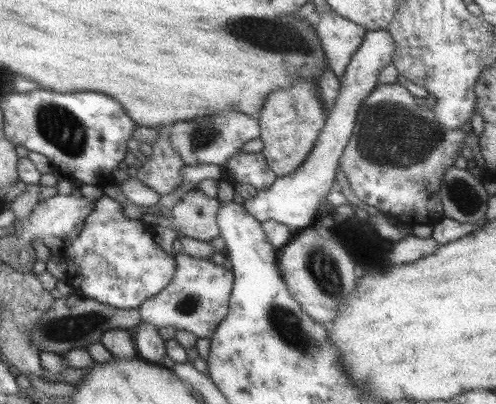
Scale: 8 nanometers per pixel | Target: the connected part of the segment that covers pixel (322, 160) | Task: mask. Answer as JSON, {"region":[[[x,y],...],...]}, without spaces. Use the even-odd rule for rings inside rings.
{"region":[[[386,29],[365,32],[361,44],[350,55],[335,103],[327,112],[323,128],[319,130],[307,159],[301,162],[301,166],[297,166],[295,172],[276,177],[266,189],[256,190],[253,197],[243,201],[242,205],[245,210],[255,220],[260,223],[265,220],[277,220],[279,224],[285,224],[291,230],[313,224],[317,209],[321,206],[321,198],[333,189],[331,184],[335,178],[335,170],[337,170],[343,148],[348,144],[351,136],[357,110],[363,104],[363,100],[369,96],[369,92],[373,92],[379,72],[391,63],[393,51],[395,51],[395,42]]]}

